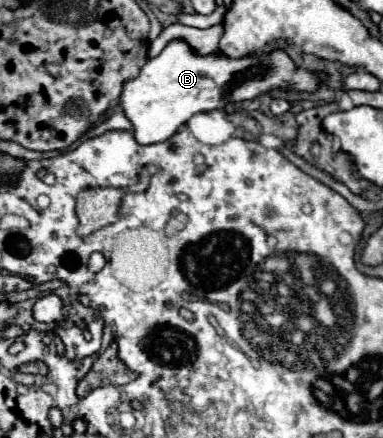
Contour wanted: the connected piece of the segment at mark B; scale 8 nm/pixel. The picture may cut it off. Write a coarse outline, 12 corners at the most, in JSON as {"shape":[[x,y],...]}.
{"shape":[[173,39],[121,107],[141,145],[193,115],[273,89],[315,93],[329,75],[285,49],[199,55]]}

